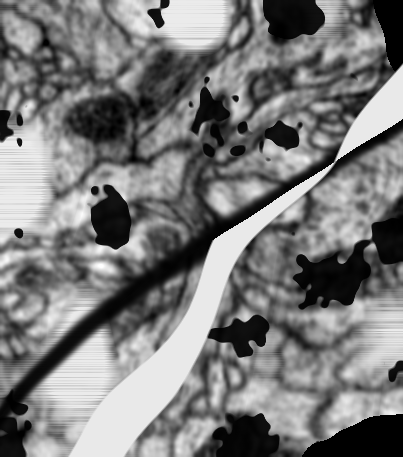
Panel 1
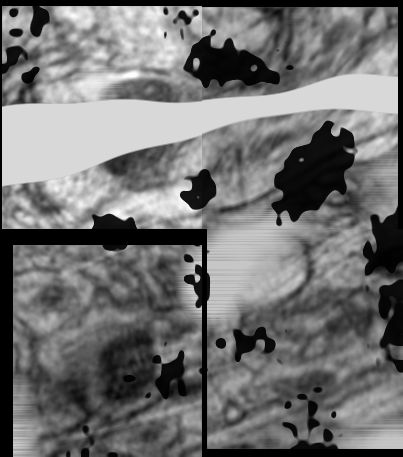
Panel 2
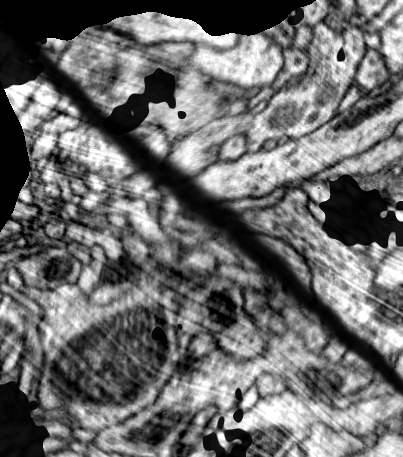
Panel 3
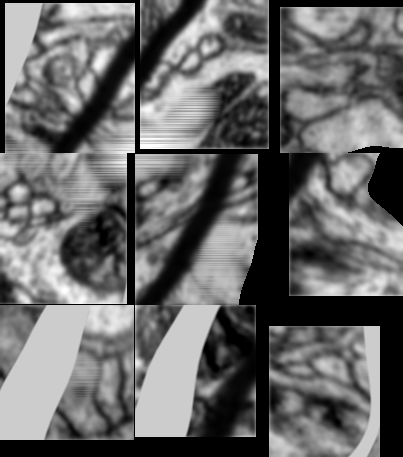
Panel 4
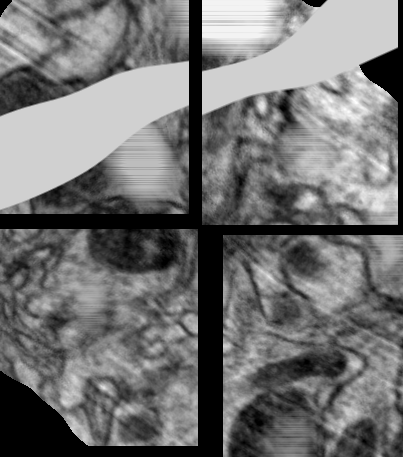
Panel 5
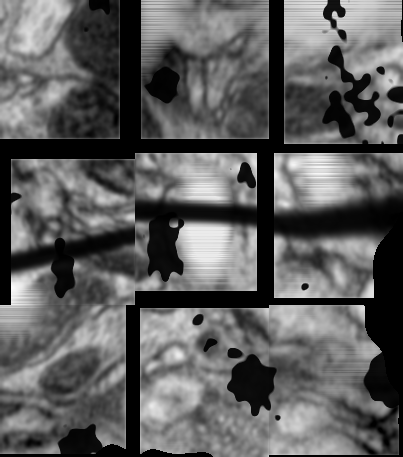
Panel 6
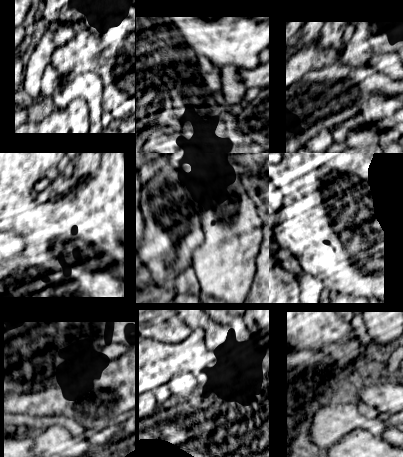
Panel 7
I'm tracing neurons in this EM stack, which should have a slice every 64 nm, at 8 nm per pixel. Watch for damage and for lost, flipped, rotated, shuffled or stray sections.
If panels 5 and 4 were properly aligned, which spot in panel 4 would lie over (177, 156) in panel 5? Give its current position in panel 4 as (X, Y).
(125, 422)

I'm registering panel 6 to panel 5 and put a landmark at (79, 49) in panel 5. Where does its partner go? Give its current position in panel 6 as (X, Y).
(191, 19)

